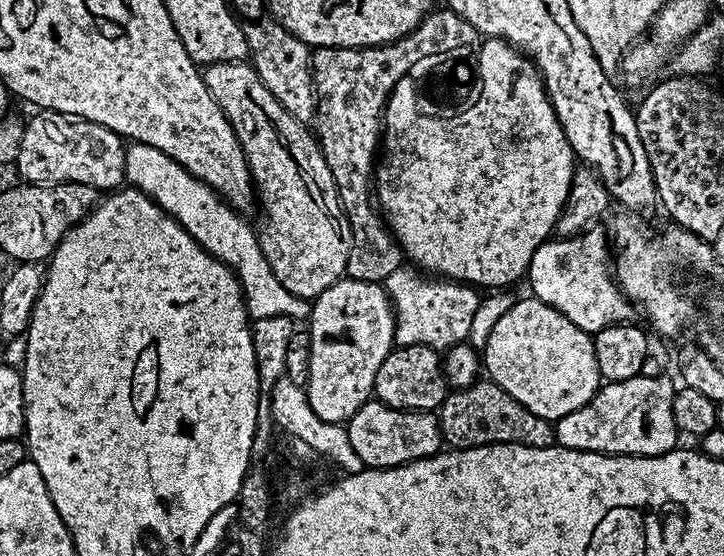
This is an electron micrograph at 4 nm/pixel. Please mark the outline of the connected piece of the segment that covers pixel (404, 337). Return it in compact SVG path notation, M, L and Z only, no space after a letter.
M401 266L382 281L389 300L392 301L395 318L393 343L400 348L426 345L439 352L455 344L465 343L470 337L474 316L482 303L481 297L478 298L475 293L477 291L458 282L424 276L420 278L407 268L409 267Z

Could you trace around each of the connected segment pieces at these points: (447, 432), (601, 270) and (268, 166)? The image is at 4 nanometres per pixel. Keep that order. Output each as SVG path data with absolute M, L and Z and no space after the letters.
M487 378L477 379L476 383L468 388L459 388L447 393L444 403L438 409L440 422L440 434L443 443L449 449L459 450L462 448L477 448L487 444L521 444L531 448L550 448L556 444L556 430L553 421L546 418L538 418L538 414L530 414L526 406L522 406L506 390L499 388Z
M600 226L555 242L557 244L545 242L538 246L538 250L534 250L534 258L530 258L526 281L532 287L531 295L561 312L566 319L574 322L574 326L589 334L601 332L609 324L627 321L634 308L614 283L614 272L610 267L610 240L604 237Z
M235 60L207 65L203 69L204 85L210 90L214 102L226 114L234 134L244 151L248 169L252 175L255 195L258 204L264 207L264 216L268 225L259 233L260 249L266 254L266 262L274 270L278 282L292 296L309 302L315 301L330 286L337 284L346 273L346 262L352 249L352 235L348 220L340 205L336 193L336 183L326 166L326 158L313 133L308 132L301 121L292 115L266 90L262 78L253 70L251 63Z

